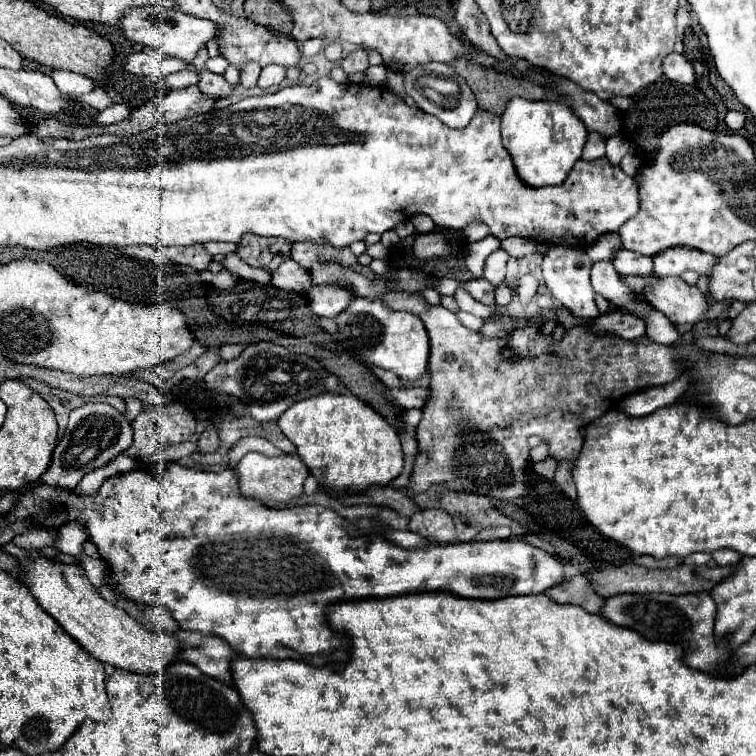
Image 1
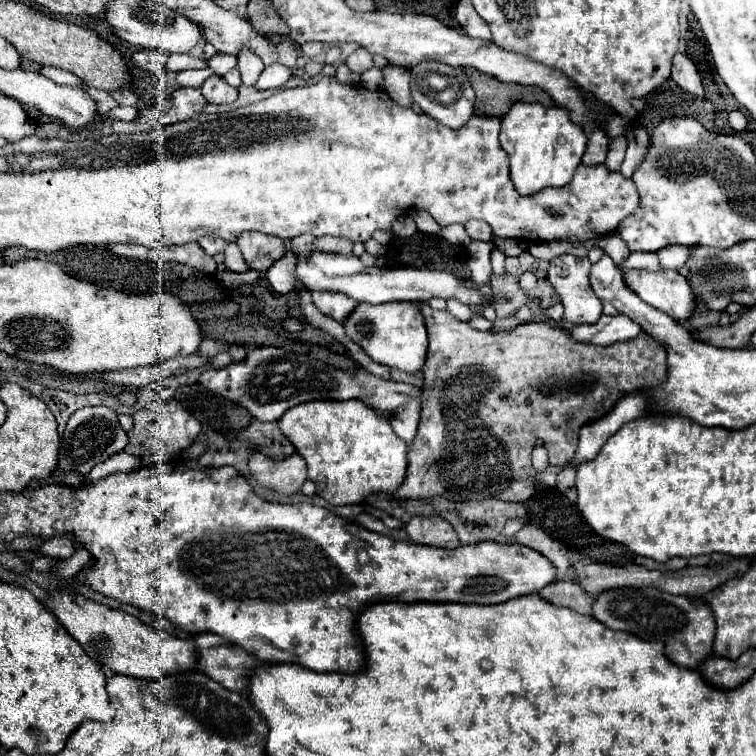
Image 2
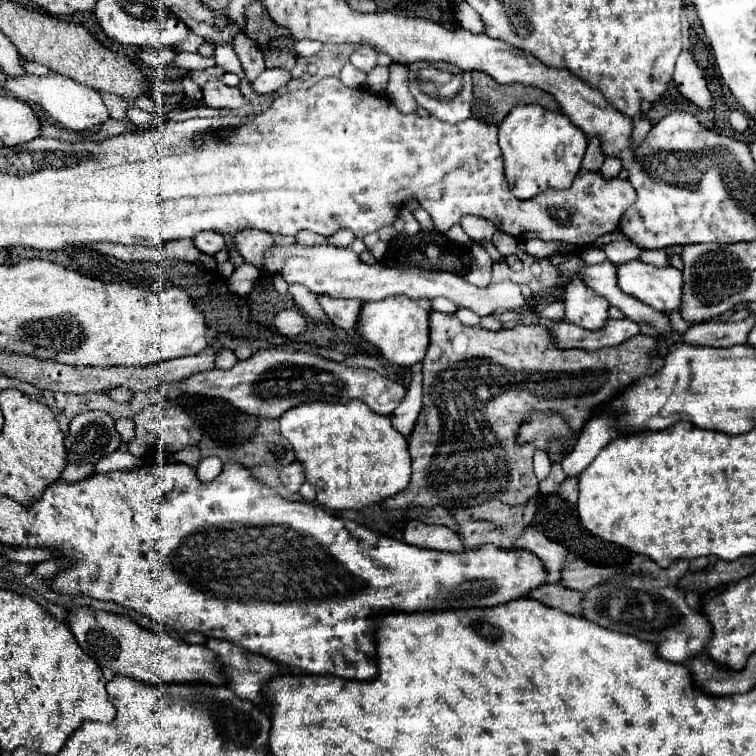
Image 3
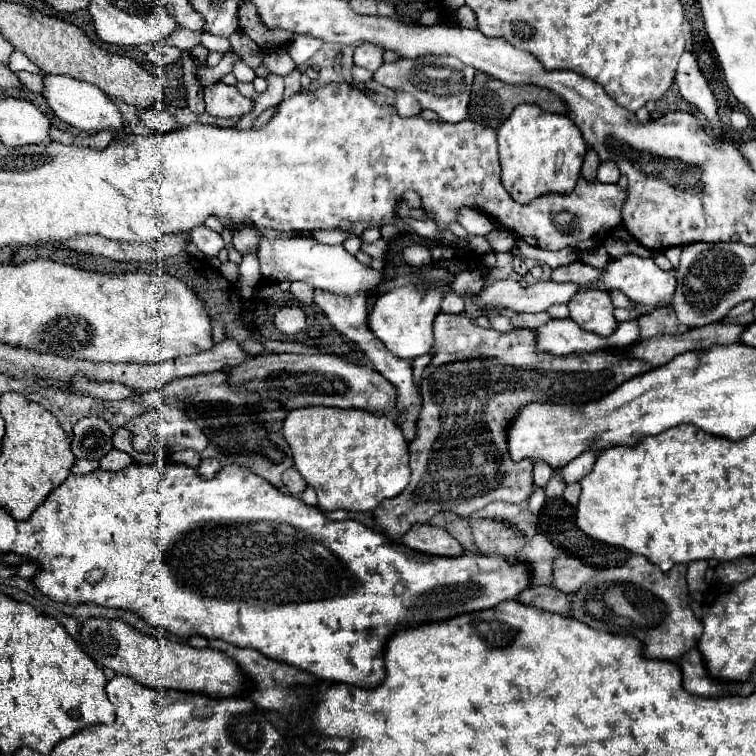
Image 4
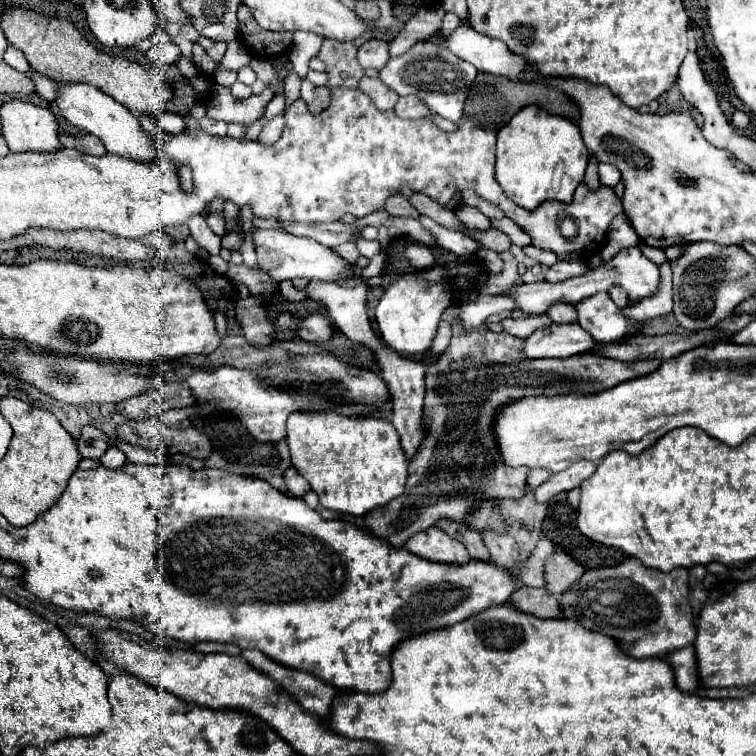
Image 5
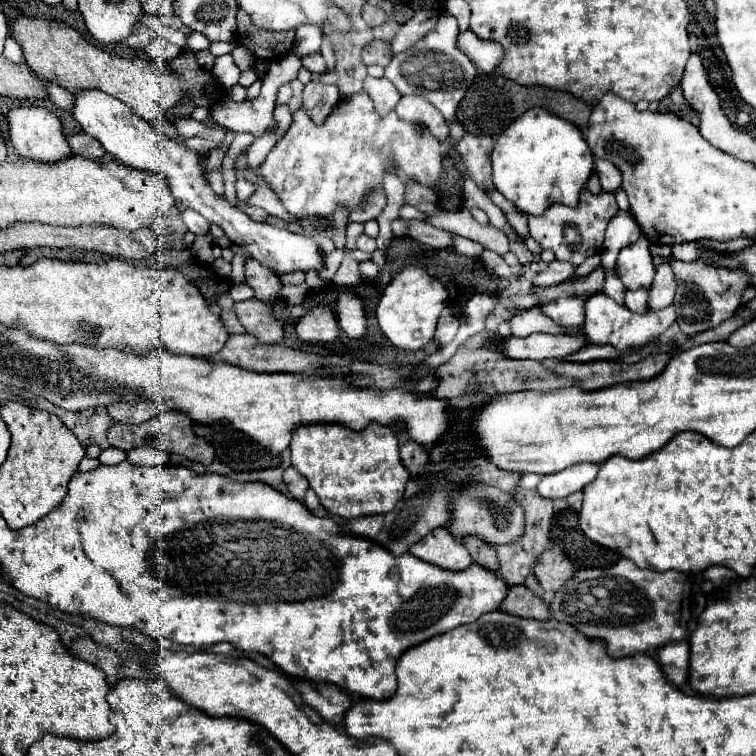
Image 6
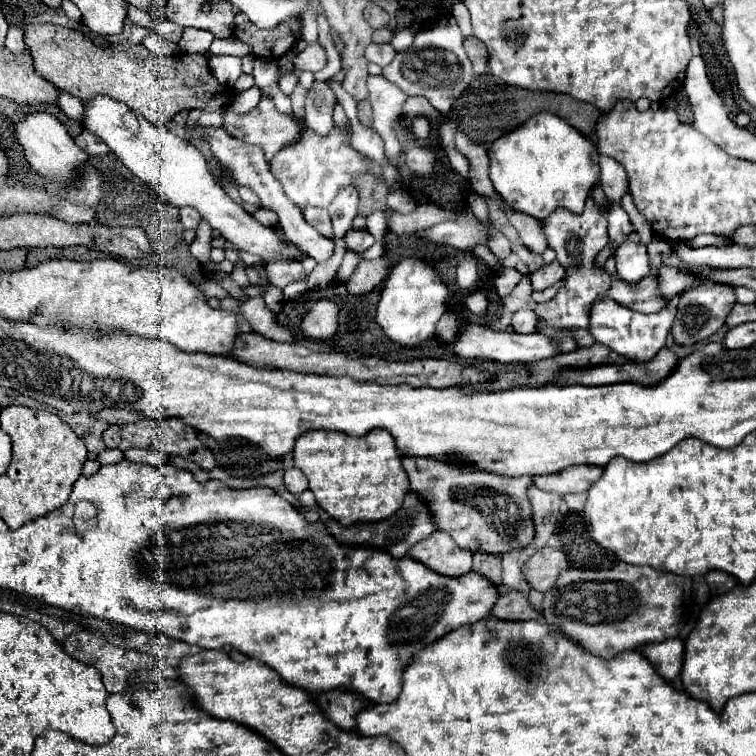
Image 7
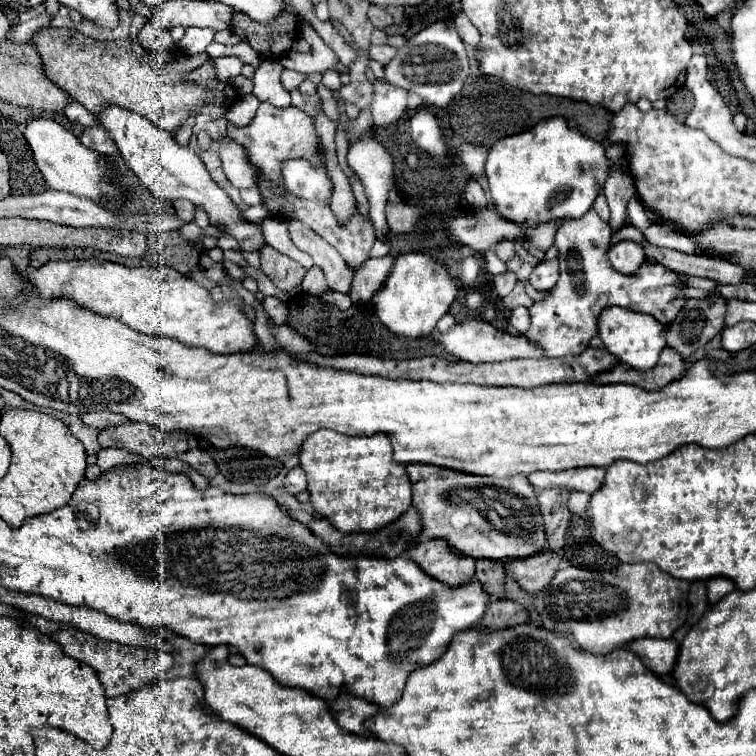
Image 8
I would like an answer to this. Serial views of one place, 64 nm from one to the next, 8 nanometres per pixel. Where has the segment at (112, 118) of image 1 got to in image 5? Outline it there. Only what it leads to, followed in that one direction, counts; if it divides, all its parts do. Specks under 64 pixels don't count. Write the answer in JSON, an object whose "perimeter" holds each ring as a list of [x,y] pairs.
{"perimeter":[[[164,112],[158,116],[158,122],[162,124],[162,128],[170,134],[182,134],[186,132],[186,122],[178,116],[178,114],[170,114],[170,112]]]}

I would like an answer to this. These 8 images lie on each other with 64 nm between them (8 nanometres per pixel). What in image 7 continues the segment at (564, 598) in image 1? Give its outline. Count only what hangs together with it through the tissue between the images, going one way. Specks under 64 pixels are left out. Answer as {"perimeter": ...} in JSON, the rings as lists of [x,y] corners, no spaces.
{"perimeter":[[[510,590],[496,600],[490,616],[500,618],[500,620],[524,622],[524,620],[538,620],[540,612],[536,612],[520,592]]]}

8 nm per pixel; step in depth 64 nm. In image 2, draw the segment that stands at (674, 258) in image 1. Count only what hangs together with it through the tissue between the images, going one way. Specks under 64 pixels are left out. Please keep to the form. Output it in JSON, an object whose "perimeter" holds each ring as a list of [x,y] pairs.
{"perimeter":[[[666,246],[664,250],[658,252],[660,268],[674,268],[674,270],[678,270],[680,266],[686,266],[688,254],[690,254],[688,246]]]}

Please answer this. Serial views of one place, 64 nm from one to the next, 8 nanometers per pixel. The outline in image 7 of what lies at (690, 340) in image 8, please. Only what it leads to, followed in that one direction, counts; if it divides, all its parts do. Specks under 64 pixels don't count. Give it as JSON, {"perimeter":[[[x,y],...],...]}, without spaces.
{"perimeter":[[[702,280],[698,288],[688,290],[686,294],[680,296],[678,310],[676,310],[676,320],[672,324],[672,338],[680,346],[692,346],[696,342],[702,342],[710,338],[714,332],[718,332],[724,326],[724,320],[734,306],[734,286],[724,286],[724,284],[714,284],[710,280]]]}

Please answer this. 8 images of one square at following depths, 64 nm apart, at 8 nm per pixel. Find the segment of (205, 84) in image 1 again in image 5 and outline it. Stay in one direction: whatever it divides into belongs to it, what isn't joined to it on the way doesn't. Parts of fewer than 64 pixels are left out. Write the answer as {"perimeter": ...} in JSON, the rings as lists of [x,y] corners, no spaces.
{"perimeter":[[[216,84],[212,92],[212,100],[208,102],[208,116],[214,120],[234,122],[248,128],[252,122],[264,116],[264,110],[272,98],[274,98],[274,88],[270,84],[262,94],[250,96],[246,100],[234,100],[234,96],[226,86]]]}

